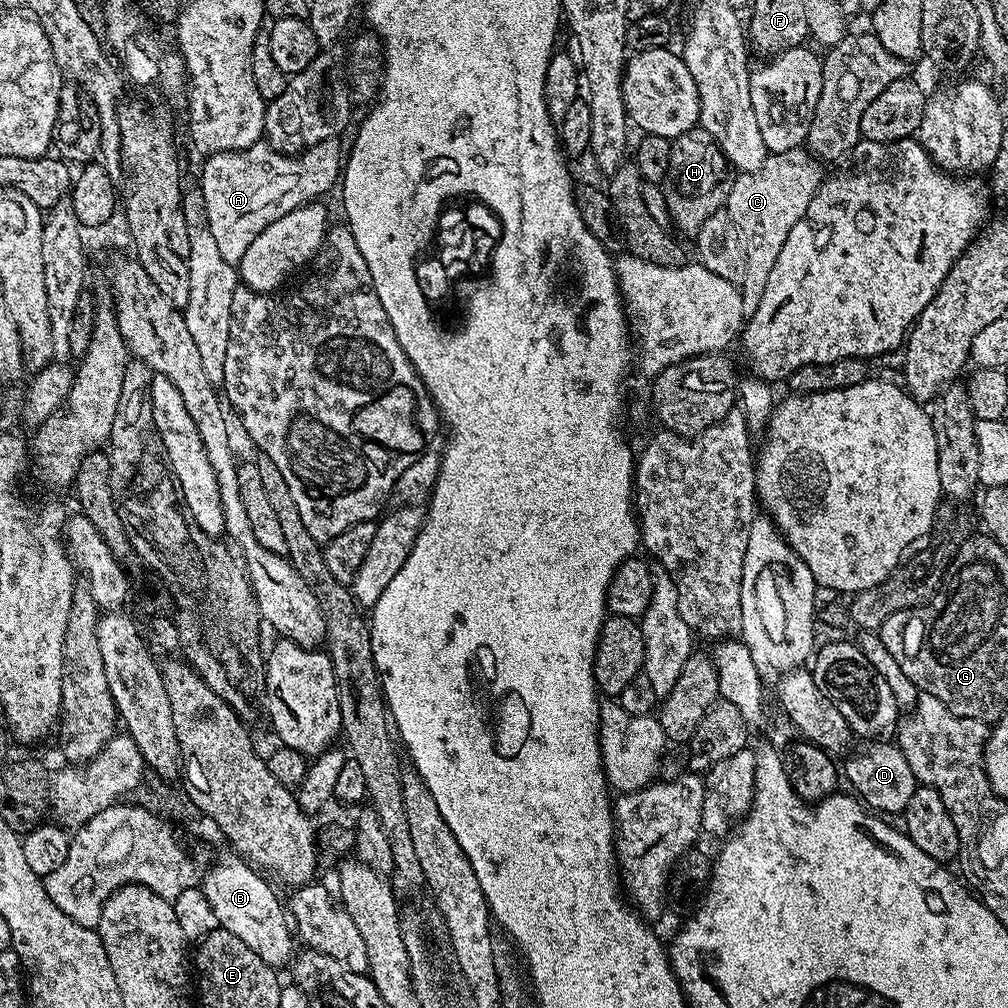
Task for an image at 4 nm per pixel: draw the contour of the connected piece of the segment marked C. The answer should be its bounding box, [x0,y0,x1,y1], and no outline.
[726,147,821,301]

